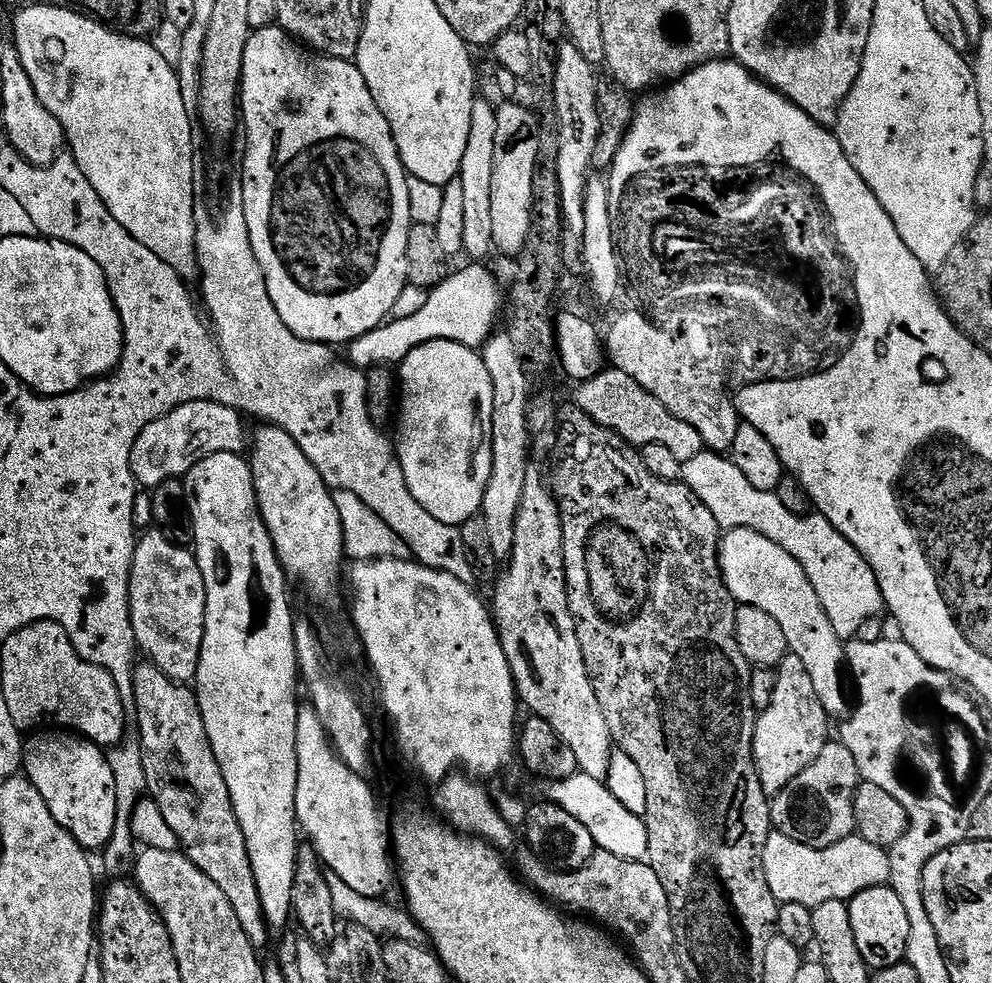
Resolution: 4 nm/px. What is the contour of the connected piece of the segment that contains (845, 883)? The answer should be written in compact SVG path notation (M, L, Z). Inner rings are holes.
M773 830L766 838L766 846L764 853L760 855L760 861L764 864L770 894L774 894L776 901L780 904L798 902L811 909L827 900L847 902L862 890L879 888L890 881L888 852L874 846L874 842L866 842L855 834L834 846L811 848Z

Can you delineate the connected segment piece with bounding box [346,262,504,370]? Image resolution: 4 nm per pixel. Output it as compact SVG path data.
M478 262L469 263L458 272L449 273L447 279L429 291L426 305L408 318L391 319L372 331L359 336L347 347L347 359L353 367L371 370L375 367L394 366L406 354L428 341L458 342L467 348L481 349L495 328L498 314L502 312L504 298L491 272Z

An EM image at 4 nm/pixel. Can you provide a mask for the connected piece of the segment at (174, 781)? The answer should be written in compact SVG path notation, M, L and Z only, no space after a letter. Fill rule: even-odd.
M147 662L137 663L134 670L134 702L136 707L136 728L140 749L144 757L142 767L146 769L147 795L158 802L158 810L162 810L170 830L178 838L184 855L226 894L226 902L234 906L234 914L238 914L238 923L246 930L246 938L257 950L263 950L268 944L270 929L264 911L262 898L258 898L258 882L254 882L254 870L250 866L250 854L246 850L246 838L242 834L242 826L238 826L238 818L234 814L234 806L230 798L230 790L226 790L226 778L222 778L222 770L218 766L218 758L214 758L214 750L210 746L210 738L206 734L206 722L202 718L200 703L195 691L187 683L171 680L158 666Z

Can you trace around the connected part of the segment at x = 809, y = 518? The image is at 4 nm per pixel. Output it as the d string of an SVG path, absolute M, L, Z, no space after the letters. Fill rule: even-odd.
M711 450L699 452L680 466L682 483L714 514L721 529L749 528L770 542L778 542L806 570L818 602L826 610L830 622L841 638L855 638L862 622L875 620L885 611L884 595L872 568L850 541L838 534L826 517L819 514L799 516L790 514L775 492L754 490L727 455Z

